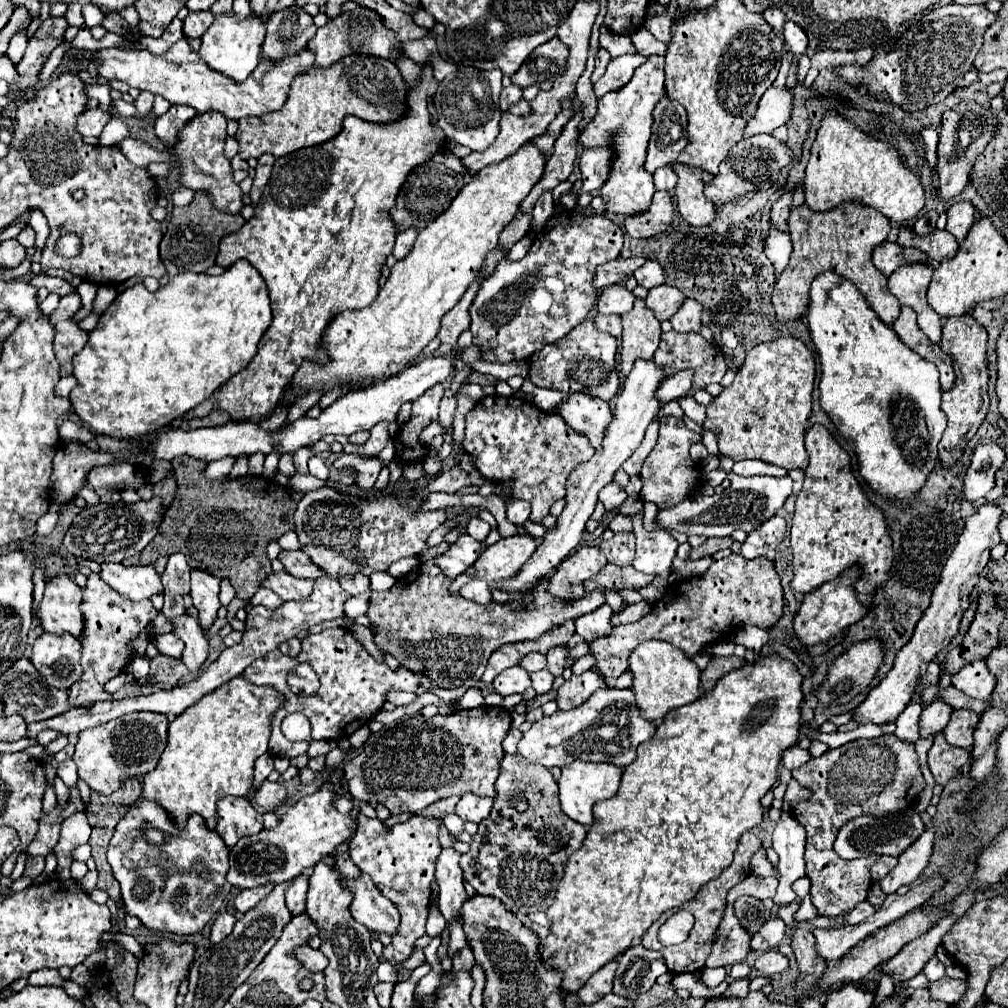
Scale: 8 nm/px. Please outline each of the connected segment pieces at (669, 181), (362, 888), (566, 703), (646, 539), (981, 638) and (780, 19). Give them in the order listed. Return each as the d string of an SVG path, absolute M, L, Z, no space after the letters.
M671 165L657 169L653 173L653 179L655 179L655 189L657 191L661 189L661 191L669 191L671 193L675 189L675 185L677 185L677 175L675 175L675 171L673 171Z
M361 873L359 877L341 877L343 885L353 893L353 901L349 905L351 917L371 929L373 933L383 931L387 935L395 935L397 923L399 923L399 911L397 907L383 897L367 873Z
M591 669L591 671L585 671L583 675L573 675L571 679L567 679L563 683L563 687L557 691L557 707L561 711L567 711L567 709L573 709L581 703L585 703L597 689L605 689L607 683L605 679L601 677L599 671Z
M635 513L631 517L633 533L637 537L637 549L633 567L643 573L667 577L671 571L671 563L675 559L675 551L679 543L671 533L665 531L645 531L641 523L643 513Z
M993 593L981 595L975 621L971 623L971 629L965 635L961 647L947 653L943 665L951 675L967 663L987 659L989 651L993 651L993 647L999 643L999 625L1005 619L1005 611L997 607L993 597Z
M769 9L763 13L763 19L777 31L777 33L783 33L783 23L785 23L785 15L777 9Z

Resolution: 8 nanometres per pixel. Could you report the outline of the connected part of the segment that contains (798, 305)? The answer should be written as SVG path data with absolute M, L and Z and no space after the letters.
M845 203L845 207L837 207L837 211L829 213L813 213L805 205L793 209L789 215L793 253L773 291L773 307L777 319L781 323L801 319L809 307L809 289L813 279L825 271L835 271L837 275L853 281L853 285L863 293L877 317L891 327L899 317L901 305L897 303L897 299L893 299L893 295L889 295L887 277L881 275L871 263L873 249L887 241L889 231L891 225L883 215L877 215L877 211L869 211L869 207L853 207L853 203Z

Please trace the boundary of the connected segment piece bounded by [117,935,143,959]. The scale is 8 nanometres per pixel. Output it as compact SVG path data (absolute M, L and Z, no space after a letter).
M117 935L117 939L119 939L119 941L123 943L123 947L127 947L127 949L137 957L137 959L143 957L143 953L141 953L143 947L139 945L139 941L137 941L135 937L131 937L131 935Z

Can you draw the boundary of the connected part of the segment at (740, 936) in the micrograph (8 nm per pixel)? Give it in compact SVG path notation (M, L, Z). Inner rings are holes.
M727 905L725 919L721 921L721 927L717 929L717 939L713 945L711 955L707 957L705 967L733 967L735 963L741 963L747 957L751 935L741 927L733 913L733 905Z

